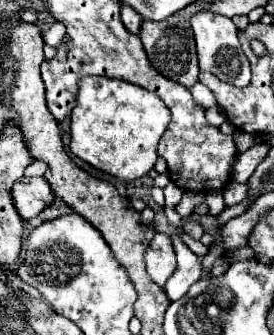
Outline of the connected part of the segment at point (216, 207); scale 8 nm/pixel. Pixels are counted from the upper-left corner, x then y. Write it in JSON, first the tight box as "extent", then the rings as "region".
{"extent":[204,189,226,215],"region":[[[216,189],[216,191],[208,191],[208,193],[206,193],[206,199],[204,199],[204,201],[206,201],[208,207],[210,207],[210,215],[220,215],[222,209],[226,207],[222,193],[224,193],[224,189]]]}

